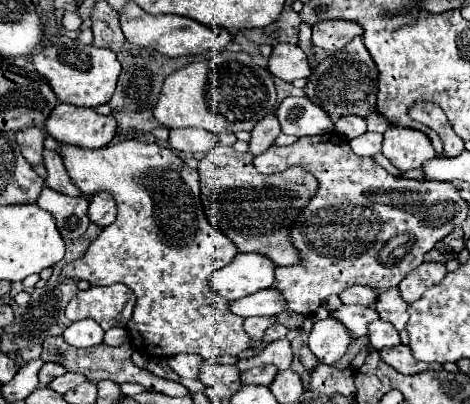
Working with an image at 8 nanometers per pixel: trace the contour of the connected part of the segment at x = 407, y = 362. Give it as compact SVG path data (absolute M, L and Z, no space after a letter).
M396 345L396 347L390 347L390 349L382 349L380 351L380 357L390 365L394 367L396 371L404 373L404 375L412 375L412 373L420 373L420 371L426 371L426 369L434 369L434 371L440 371L444 369L442 365L434 363L434 365L426 365L424 361L414 361L414 355L410 355L410 347L408 345Z

